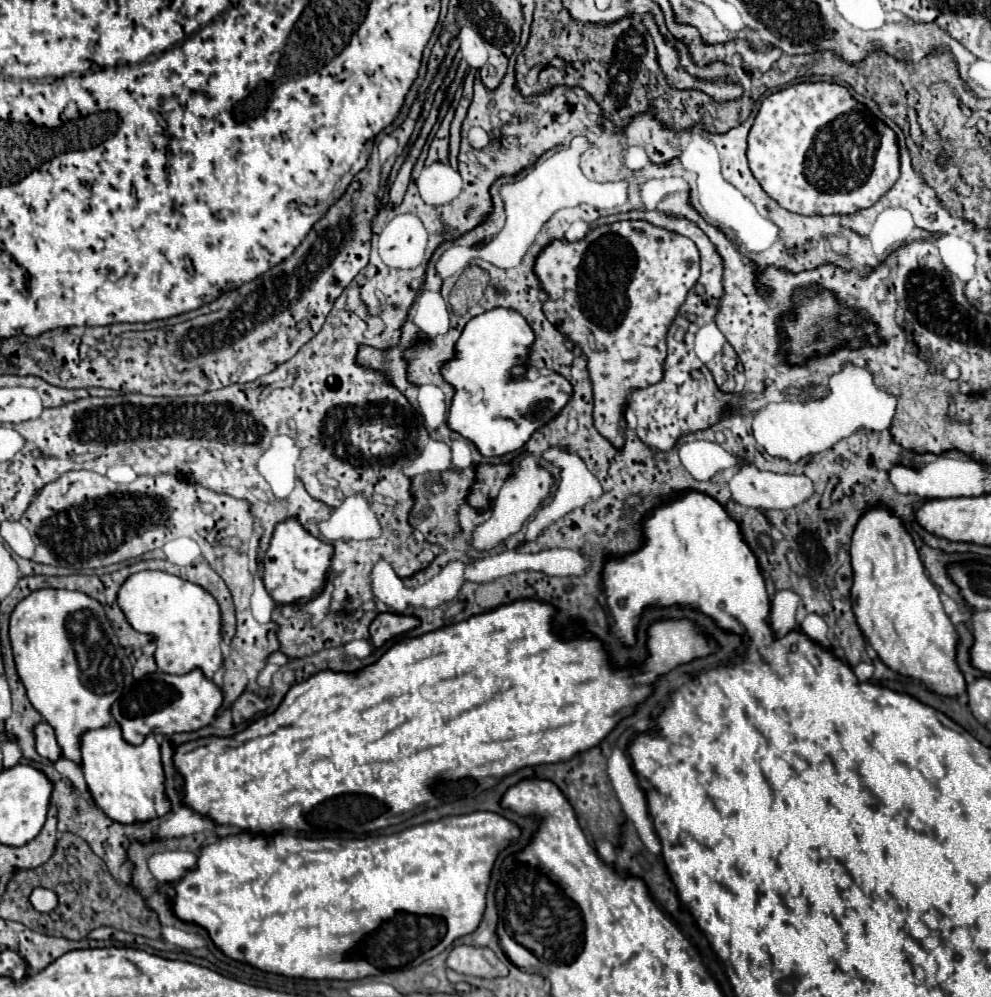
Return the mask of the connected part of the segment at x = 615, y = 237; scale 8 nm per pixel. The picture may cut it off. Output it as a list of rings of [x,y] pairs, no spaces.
[[[622,220],[600,224],[582,240],[552,240],[540,250],[534,274],[546,292],[542,310],[546,318],[584,354],[594,386],[594,426],[616,450],[624,446],[620,420],[630,392],[652,386],[664,376],[666,332],[686,300],[688,290],[700,276],[700,254],[696,244],[676,232],[658,228],[644,220]]]

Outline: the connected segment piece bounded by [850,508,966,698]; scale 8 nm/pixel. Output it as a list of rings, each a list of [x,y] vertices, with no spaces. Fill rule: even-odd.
[[[872,508],[852,536],[852,610],[860,632],[868,638],[880,660],[894,672],[920,680],[928,690],[956,698],[966,692],[964,676],[956,664],[958,634],[944,612],[936,586],[928,580],[916,546],[892,512]]]

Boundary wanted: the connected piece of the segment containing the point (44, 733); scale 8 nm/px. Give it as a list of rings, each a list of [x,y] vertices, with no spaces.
[[[40,722],[34,730],[36,734],[36,750],[42,758],[48,758],[50,762],[56,762],[60,756],[62,756],[62,750],[56,742],[56,736],[54,736],[54,730],[50,724],[46,722]]]

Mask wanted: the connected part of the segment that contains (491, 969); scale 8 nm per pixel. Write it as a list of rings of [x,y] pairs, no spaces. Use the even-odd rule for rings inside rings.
[[[456,946],[448,960],[448,968],[460,974],[480,976],[480,978],[500,978],[508,976],[506,964],[498,960],[498,956],[490,948],[474,948],[474,946]]]

